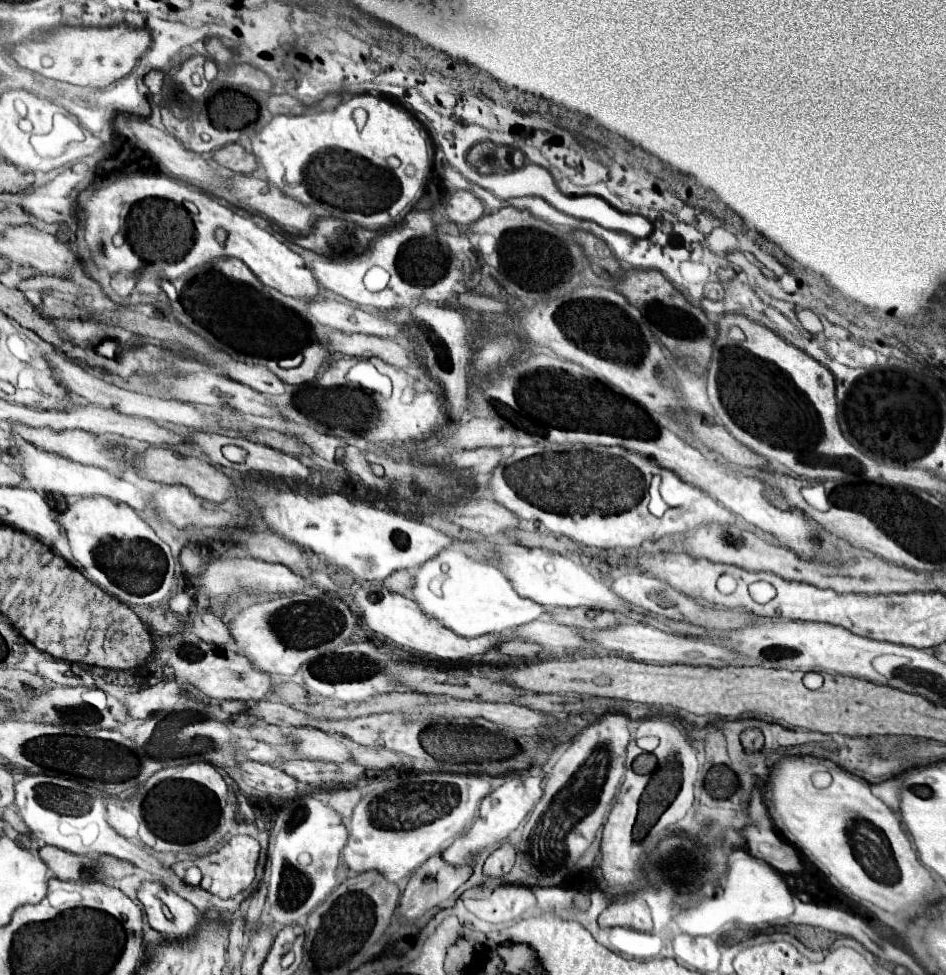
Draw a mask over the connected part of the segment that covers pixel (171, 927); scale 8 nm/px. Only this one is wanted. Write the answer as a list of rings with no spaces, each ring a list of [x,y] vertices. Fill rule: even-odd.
[[[141,881],[137,899],[155,931],[167,933],[175,939],[185,939],[197,931],[201,913],[159,881]]]

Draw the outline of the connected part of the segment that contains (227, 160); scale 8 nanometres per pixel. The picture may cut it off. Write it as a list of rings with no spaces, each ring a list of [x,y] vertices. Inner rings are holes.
[[[229,143],[213,153],[213,161],[235,171],[235,173],[253,173],[257,167],[257,161],[251,153],[247,153],[241,145]]]

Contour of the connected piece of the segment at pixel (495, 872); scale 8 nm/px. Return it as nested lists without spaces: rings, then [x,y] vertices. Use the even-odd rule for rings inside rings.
[[[503,843],[499,849],[495,849],[487,857],[485,867],[483,867],[485,875],[489,875],[489,877],[503,877],[515,865],[515,855],[517,855],[515,847],[511,843]]]

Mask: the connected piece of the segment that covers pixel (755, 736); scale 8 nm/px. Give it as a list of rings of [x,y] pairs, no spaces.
[[[747,729],[747,731],[741,733],[741,741],[743,741],[743,747],[745,749],[757,751],[763,745],[763,735],[761,735],[759,729]]]

